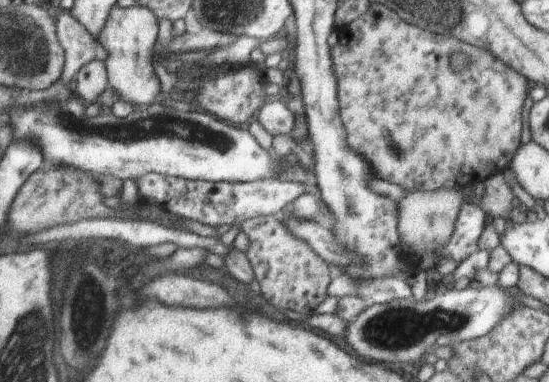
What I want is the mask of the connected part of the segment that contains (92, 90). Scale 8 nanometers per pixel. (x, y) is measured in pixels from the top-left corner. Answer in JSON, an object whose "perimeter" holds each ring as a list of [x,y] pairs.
{"perimeter":[[[91,61],[80,69],[74,93],[81,97],[85,103],[98,103],[100,95],[108,89],[109,81],[106,63]]]}

